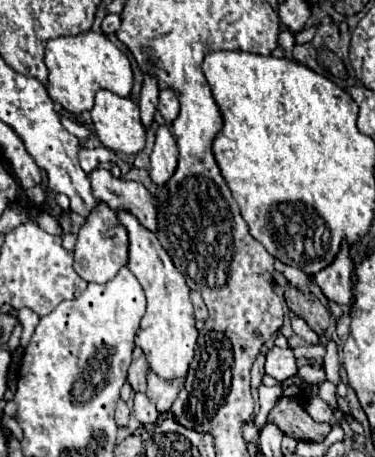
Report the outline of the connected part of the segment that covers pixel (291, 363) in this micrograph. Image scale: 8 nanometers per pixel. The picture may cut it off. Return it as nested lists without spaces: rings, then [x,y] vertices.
[[[273,347],[265,353],[265,373],[275,377],[277,381],[283,381],[291,375],[297,373],[297,361],[293,357],[293,351],[281,349],[281,347]]]

